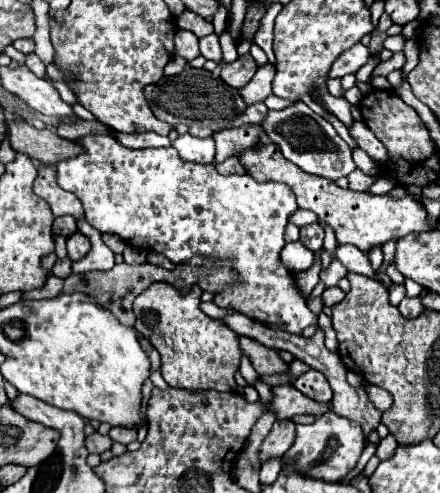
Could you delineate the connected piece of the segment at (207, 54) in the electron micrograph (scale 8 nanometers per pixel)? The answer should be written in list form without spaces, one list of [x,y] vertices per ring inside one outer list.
[[[215,33],[207,35],[207,37],[201,37],[199,39],[199,49],[201,49],[201,55],[205,59],[211,59],[215,63],[221,63],[223,61],[223,55],[221,55],[221,47],[219,47],[219,39]]]

